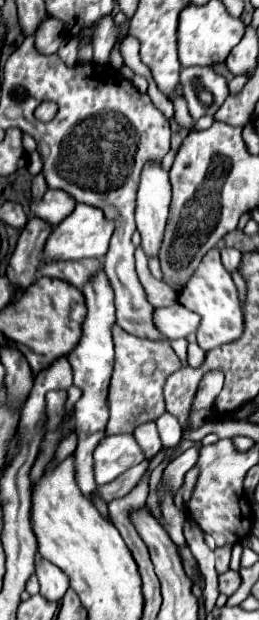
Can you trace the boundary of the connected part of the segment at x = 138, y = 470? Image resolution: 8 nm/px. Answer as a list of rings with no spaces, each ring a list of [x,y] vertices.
[[[143,460],[141,464],[125,470],[125,474],[121,474],[121,478],[115,478],[113,482],[109,482],[105,486],[97,486],[93,496],[103,498],[105,502],[111,502],[113,498],[121,498],[121,496],[131,492],[131,488],[139,482],[139,478],[143,476],[145,470],[147,470],[147,460]]]

